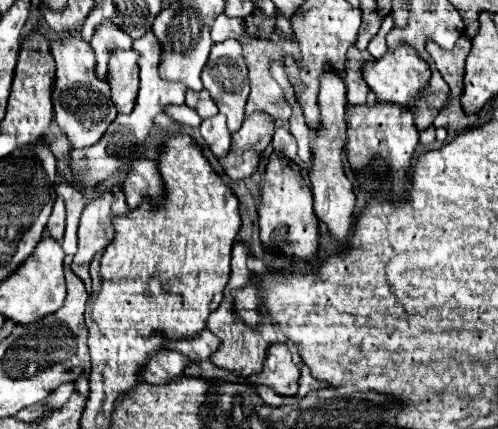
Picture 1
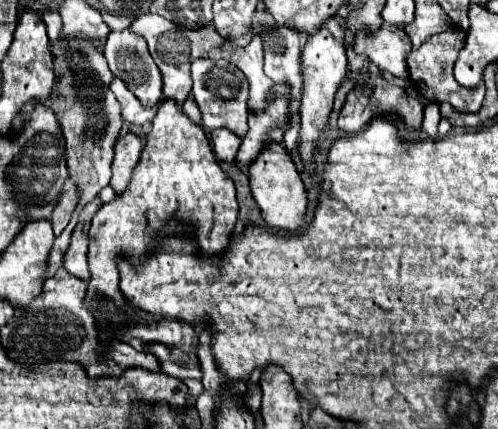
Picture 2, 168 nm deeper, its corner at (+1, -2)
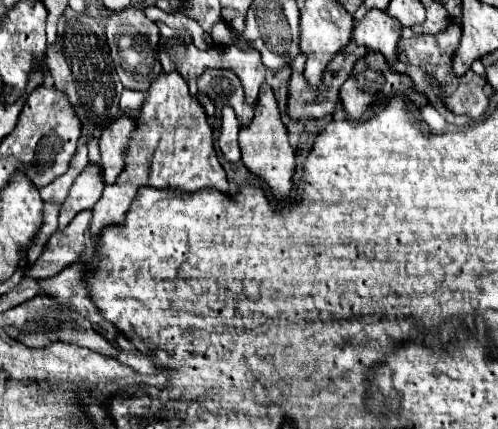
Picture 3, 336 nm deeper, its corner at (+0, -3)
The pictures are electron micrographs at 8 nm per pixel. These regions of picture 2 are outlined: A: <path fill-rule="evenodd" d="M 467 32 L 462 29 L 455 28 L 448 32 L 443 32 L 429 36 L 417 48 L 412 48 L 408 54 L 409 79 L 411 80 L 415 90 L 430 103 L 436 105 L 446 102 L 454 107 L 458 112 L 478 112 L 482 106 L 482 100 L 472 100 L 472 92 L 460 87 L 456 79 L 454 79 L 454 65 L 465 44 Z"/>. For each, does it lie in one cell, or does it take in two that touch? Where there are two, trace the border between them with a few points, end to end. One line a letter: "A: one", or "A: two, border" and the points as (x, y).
A: one

